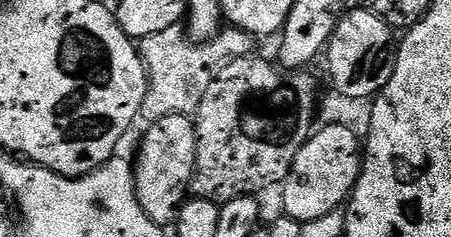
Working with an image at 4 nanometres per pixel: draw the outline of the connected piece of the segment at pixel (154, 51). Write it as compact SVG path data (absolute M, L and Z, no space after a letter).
M182 26L170 27L162 33L153 33L149 37L138 40L139 56L143 58L143 63L147 67L147 92L145 101L139 110L142 122L150 125L161 121L161 117L173 117L174 115L194 116L201 105L201 97L205 97L205 89L233 61L243 59L252 54L252 36L245 31L238 29L223 29L213 39L208 39L205 43L196 43Z

